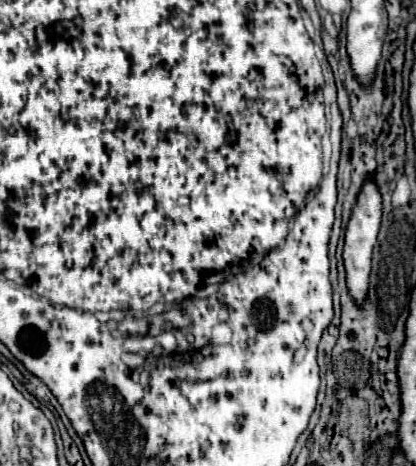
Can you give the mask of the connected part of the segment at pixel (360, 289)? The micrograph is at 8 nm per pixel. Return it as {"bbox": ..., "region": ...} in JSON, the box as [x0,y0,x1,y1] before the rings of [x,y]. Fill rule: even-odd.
{"bbox":[344,179,382,303],"region":[[[368,179],[360,193],[358,193],[358,203],[352,211],[352,217],[346,227],[346,243],[344,243],[344,267],[346,267],[346,281],[350,295],[358,301],[364,303],[364,295],[368,291],[368,275],[370,275],[370,257],[372,257],[372,247],[376,243],[378,231],[380,231],[380,219],[382,219],[382,193],[376,185],[374,179]]]}

